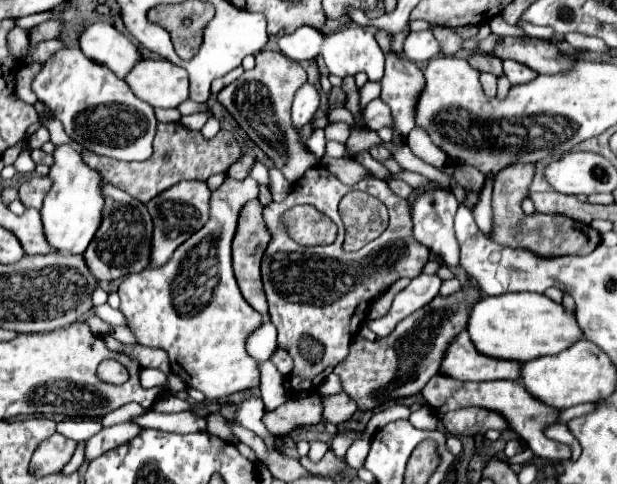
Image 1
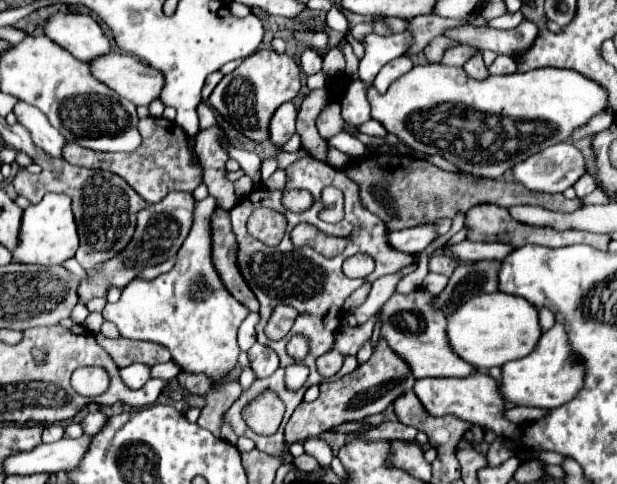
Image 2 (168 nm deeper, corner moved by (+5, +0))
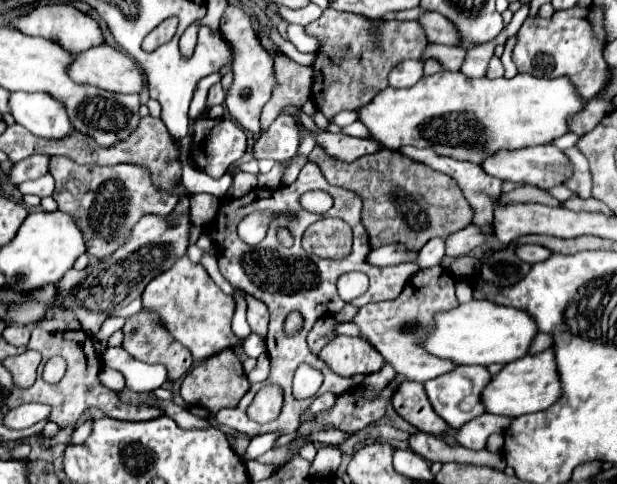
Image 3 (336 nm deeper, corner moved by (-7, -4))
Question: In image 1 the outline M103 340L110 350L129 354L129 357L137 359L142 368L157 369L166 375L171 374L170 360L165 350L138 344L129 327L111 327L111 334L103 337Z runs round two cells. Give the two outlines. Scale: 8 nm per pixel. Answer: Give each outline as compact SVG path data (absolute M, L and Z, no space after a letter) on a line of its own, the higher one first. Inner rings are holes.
M125 326L111 327L110 336L113 336L113 338L121 342L121 344L126 344L126 345L138 344L136 340L136 336L133 335L133 332L131 332L129 327L125 327Z
M110 335L103 337L103 340L110 350L117 351L117 353L129 354L129 357L137 359L142 368L157 369L166 375L171 374L170 360L165 350L143 346L141 344L121 344L121 342L115 340Z

